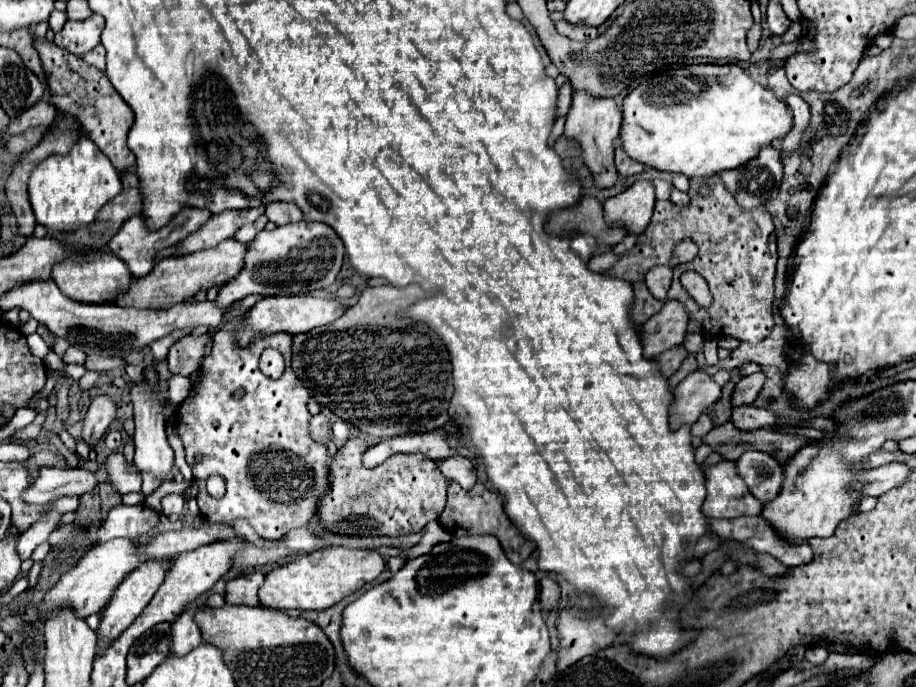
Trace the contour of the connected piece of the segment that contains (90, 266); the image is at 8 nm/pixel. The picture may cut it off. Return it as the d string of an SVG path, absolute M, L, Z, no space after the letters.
M86 255L84 259L68 259L66 263L58 263L52 271L52 279L60 287L60 291L76 299L80 303L114 303L118 291L126 291L132 283L132 275L122 259L116 255Z

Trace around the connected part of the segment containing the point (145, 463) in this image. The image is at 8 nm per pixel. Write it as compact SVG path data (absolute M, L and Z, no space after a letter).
M146 381L134 385L130 393L132 393L132 403L134 403L134 423L136 423L136 429L134 429L134 443L136 443L134 465L140 473L148 471L156 479L162 479L162 483L170 481L170 471L174 467L174 451L166 441L166 431L164 431L166 425L164 425L160 407L156 405L154 399L148 397L148 383Z

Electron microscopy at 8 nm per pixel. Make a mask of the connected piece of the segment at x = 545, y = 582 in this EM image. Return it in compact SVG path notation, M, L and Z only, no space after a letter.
M544 577L540 581L540 603L546 611L554 611L560 599L560 585L552 577Z

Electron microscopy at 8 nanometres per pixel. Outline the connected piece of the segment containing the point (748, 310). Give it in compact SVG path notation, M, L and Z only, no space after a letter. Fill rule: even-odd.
M712 175L708 179L690 179L690 205L688 207L678 207L672 201L656 201L656 209L652 215L650 225L646 227L646 231L638 237L636 247L632 247L630 251L626 251L624 255L620 255L620 261L608 271L614 277L626 279L632 283L634 287L634 311L632 311L632 319L636 325L642 325L644 321L648 321L656 311L662 309L662 301L654 299L652 293L648 291L646 283L644 283L644 275L654 267L654 265L666 265L672 261L672 251L674 247L684 241L684 239L692 239L698 245L698 255L688 261L688 263L680 263L674 267L674 279L672 285L668 289L668 297L670 299L678 299L686 305L686 311L690 315L690 323L688 323L688 331L698 331L702 335L710 335L710 337L734 337L738 341L746 341L746 343L760 343L762 339L766 339L774 327L774 315L772 315L772 301L774 301L774 271L776 271L776 245L774 245L774 225L770 219L770 213L764 207L758 207L754 211L744 211L736 205L736 199L726 191L724 183L720 183L718 175ZM700 183L708 183L712 187L712 195L710 197L700 197L698 195L698 187ZM684 271L698 271L710 285L710 293L714 297L710 307L700 307L696 305L696 301L690 297L690 293L680 285L680 275ZM752 279L758 279L758 285L752 285Z

